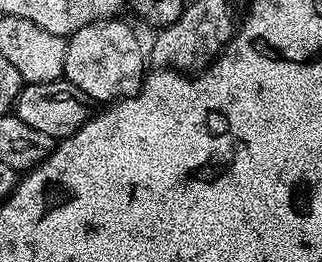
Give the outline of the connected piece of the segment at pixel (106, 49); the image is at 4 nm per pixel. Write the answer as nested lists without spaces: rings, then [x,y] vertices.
[[[121,19],[95,21],[82,26],[67,38],[63,80],[78,87],[89,102],[111,103],[121,97],[132,97],[144,82],[146,49],[140,46],[136,33]]]

